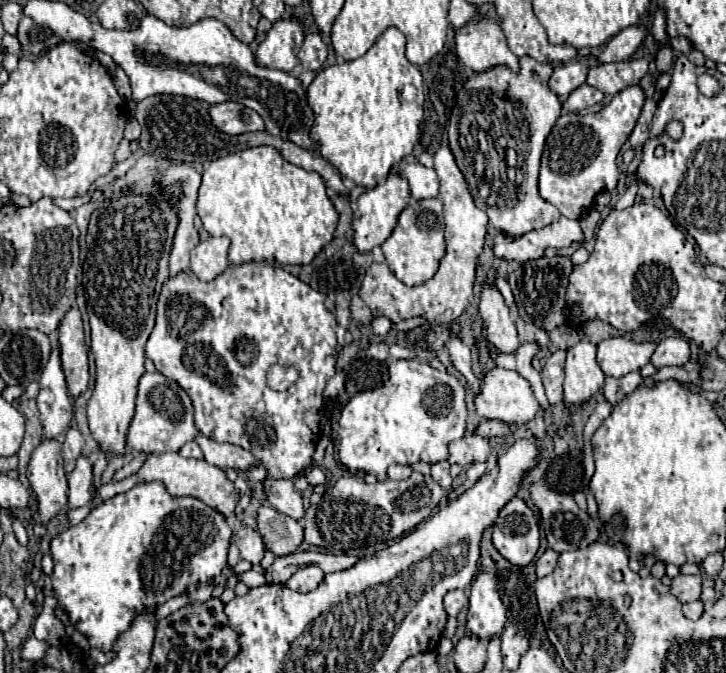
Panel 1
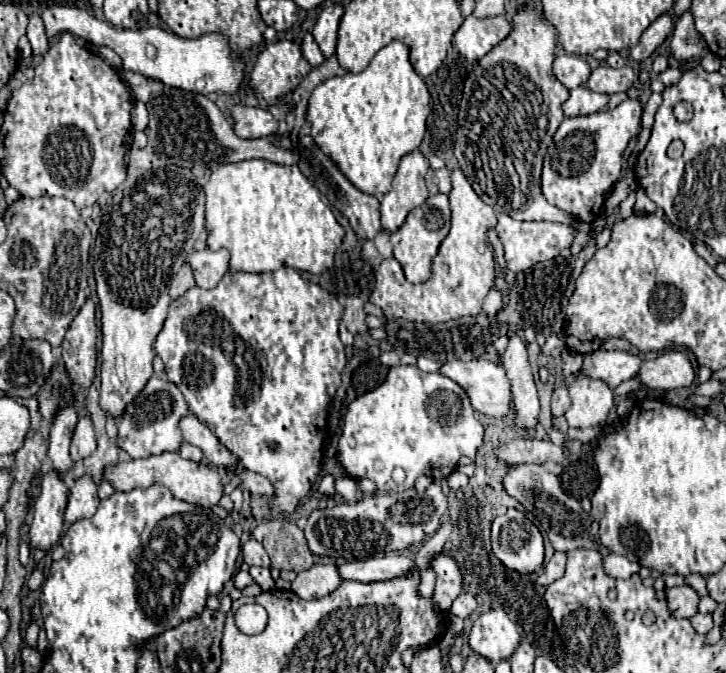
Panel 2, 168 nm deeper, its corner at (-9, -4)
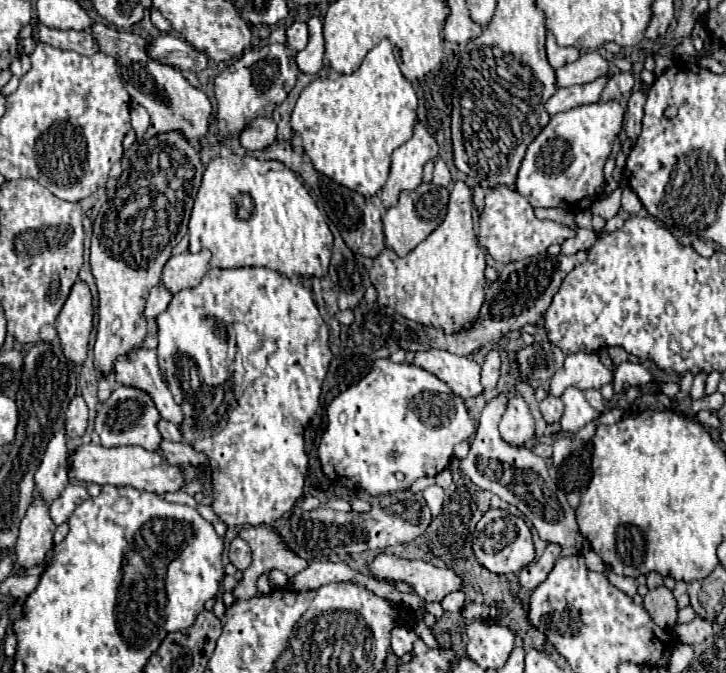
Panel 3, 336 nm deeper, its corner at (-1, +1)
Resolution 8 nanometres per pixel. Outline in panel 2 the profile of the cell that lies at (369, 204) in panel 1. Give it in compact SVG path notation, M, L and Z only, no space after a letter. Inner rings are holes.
M419 150L401 158L399 170L393 178L393 188L387 194L383 194L383 198L379 202L381 226L385 232L389 232L389 234L397 232L403 226L407 214L415 206L425 204L427 170L429 170L429 162Z

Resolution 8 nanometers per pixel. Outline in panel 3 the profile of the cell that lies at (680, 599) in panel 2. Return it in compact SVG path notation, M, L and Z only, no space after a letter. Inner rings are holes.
M657 587L657 589L649 591L643 597L643 607L651 615L655 625L659 625L661 629L669 631L669 629L675 627L677 605L675 605L673 593L667 587Z

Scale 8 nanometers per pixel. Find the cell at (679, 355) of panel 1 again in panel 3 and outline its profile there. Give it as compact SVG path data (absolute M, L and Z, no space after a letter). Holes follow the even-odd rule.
M601 351L599 357L613 373L613 391L615 393L623 393L623 391L627 391L633 385L647 385L647 383L651 383L651 373L641 363L629 363L627 361L627 363L621 363L621 365L613 367L613 363L607 357L605 351Z

